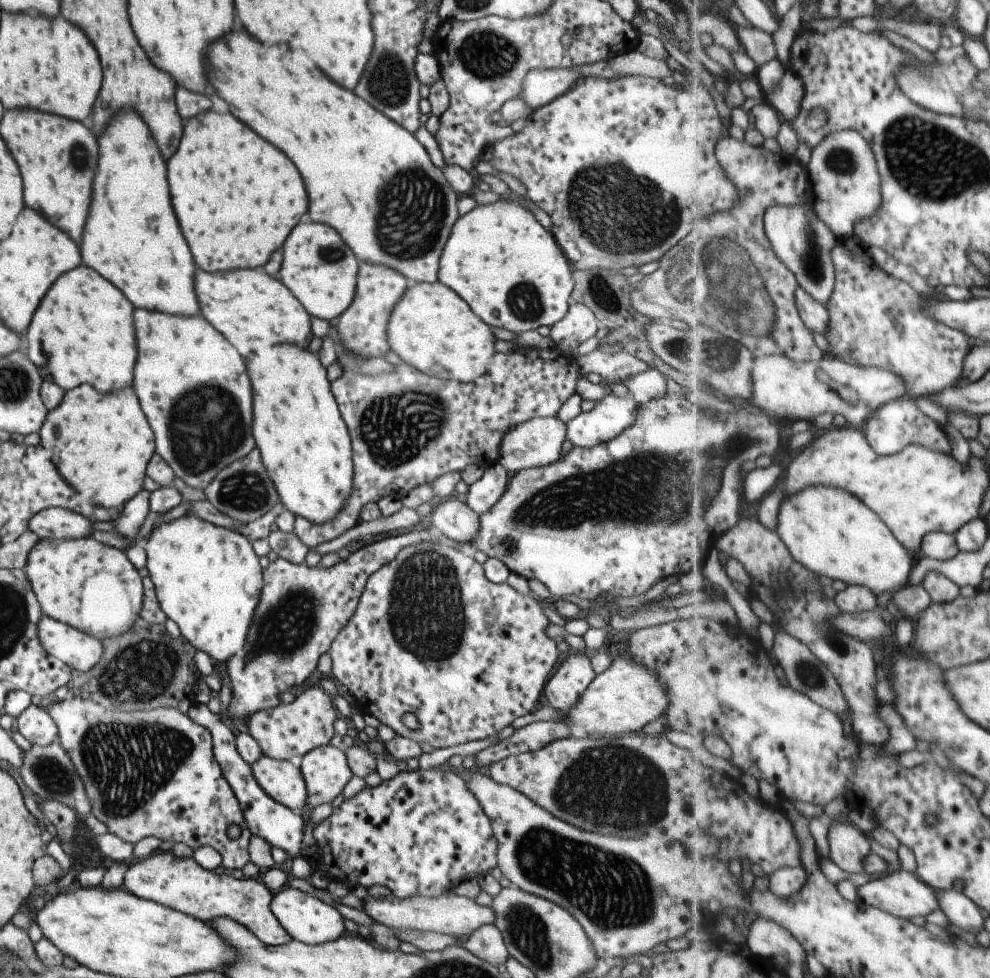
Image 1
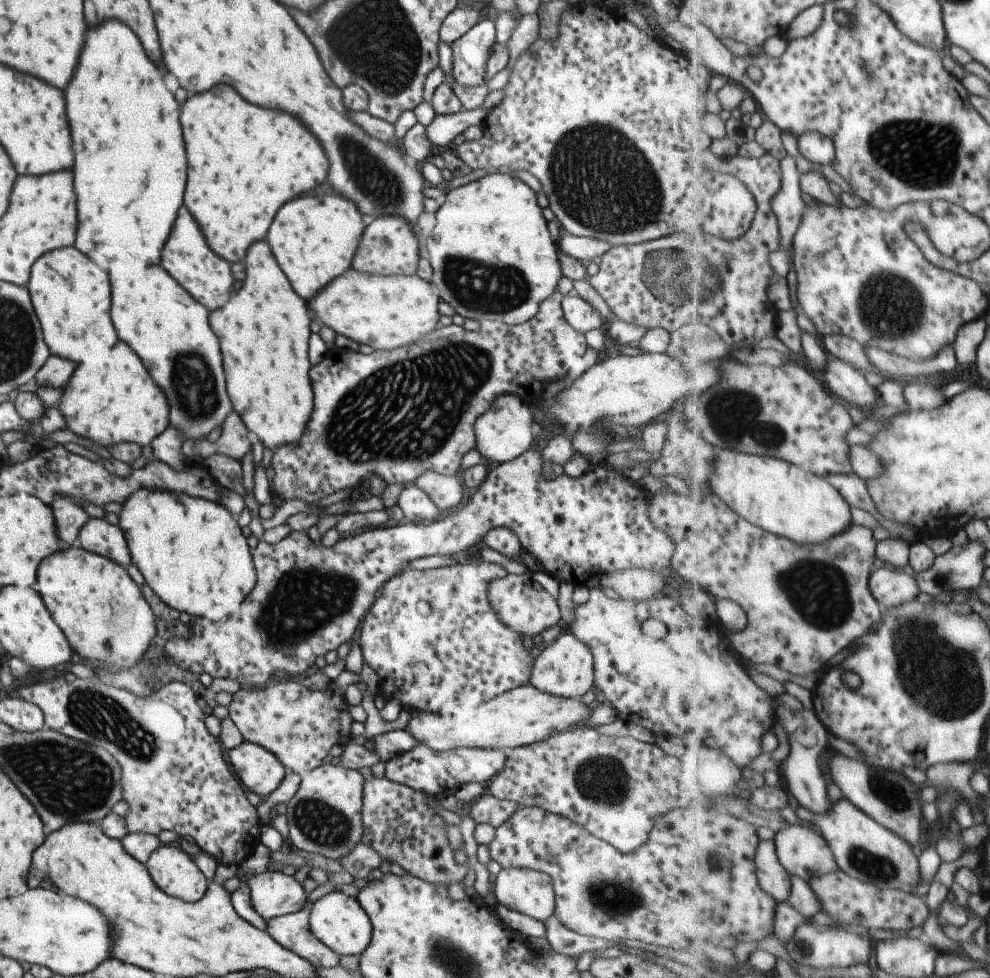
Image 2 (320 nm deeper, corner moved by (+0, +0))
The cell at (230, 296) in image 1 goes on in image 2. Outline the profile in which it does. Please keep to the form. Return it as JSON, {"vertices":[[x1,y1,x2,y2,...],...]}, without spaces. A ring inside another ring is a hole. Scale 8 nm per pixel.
{"vertices":[[179,206,177,216,175,216,175,222,173,222,171,232,169,232,169,236,167,236,167,240,165,240,163,248,161,248,161,256,159,256,159,258,161,258,159,264,161,264,203,308,215,310,215,308,223,306,223,302,227,302,227,298,231,298,231,292,233,292,231,285,235,280,231,277,230,264,222,258,219,258,219,256,215,256,215,254,207,248,207,244,205,244,201,232,199,232,195,220,189,216,189,212,187,212,185,206]]}

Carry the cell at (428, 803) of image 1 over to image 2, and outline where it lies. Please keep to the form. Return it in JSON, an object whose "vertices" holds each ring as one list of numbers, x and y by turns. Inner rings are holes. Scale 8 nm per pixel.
{"vertices":[[484,793,467,805,467,814,475,823,483,822,495,828,505,822,519,807,516,802,499,800]]}

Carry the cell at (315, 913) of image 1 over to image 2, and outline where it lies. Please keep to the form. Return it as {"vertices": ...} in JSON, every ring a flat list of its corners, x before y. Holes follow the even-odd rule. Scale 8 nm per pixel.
{"vertices":[[334,891,315,900,310,908,308,927,311,934,339,956,361,954,369,944,372,928,365,911,355,897]]}

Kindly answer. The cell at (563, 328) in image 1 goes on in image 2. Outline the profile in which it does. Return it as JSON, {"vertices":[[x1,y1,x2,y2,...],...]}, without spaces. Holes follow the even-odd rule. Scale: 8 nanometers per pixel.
{"vertices":[[575,293,562,295,560,300,564,319,577,331,583,334,602,324,600,314,579,295]]}

